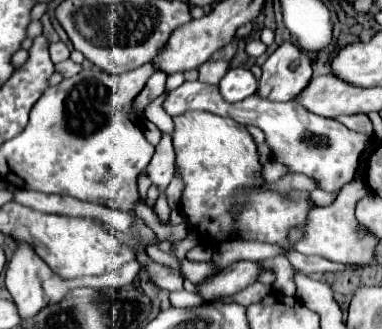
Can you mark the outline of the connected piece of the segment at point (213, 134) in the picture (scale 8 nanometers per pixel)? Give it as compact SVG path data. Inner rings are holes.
M187 111L173 117L173 121L175 165L179 167L179 173L185 181L179 209L189 219L191 227L195 227L197 231L203 229L203 237L207 243L219 244L225 239L237 239L237 235L241 235L241 239L267 241L289 247L289 229L301 225L305 221L305 213L309 213L309 209L313 207L313 203L307 199L307 193L291 191L285 197L273 191L259 191L251 195L241 195L241 187L265 189L257 147L249 131L233 119L209 111ZM235 203L243 205L239 215L229 213Z

